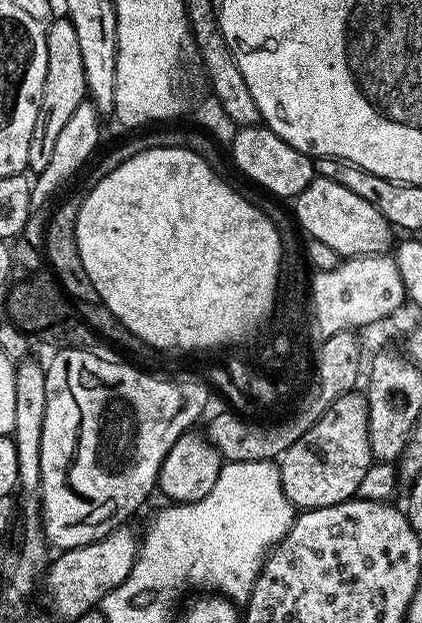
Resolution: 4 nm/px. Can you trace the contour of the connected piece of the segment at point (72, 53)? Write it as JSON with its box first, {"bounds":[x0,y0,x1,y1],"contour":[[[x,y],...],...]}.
{"bounds":[27,18,88,174],"contour":[[[68,18],[51,19],[46,41],[48,42],[48,70],[44,74],[44,90],[38,103],[36,126],[32,126],[32,142],[28,142],[27,169],[37,174],[48,166],[52,158],[52,149],[56,146],[58,135],[68,118],[76,111],[80,102],[88,99],[86,95],[86,79],[84,78],[84,61],[80,55],[80,37],[76,34],[76,26]]]}

